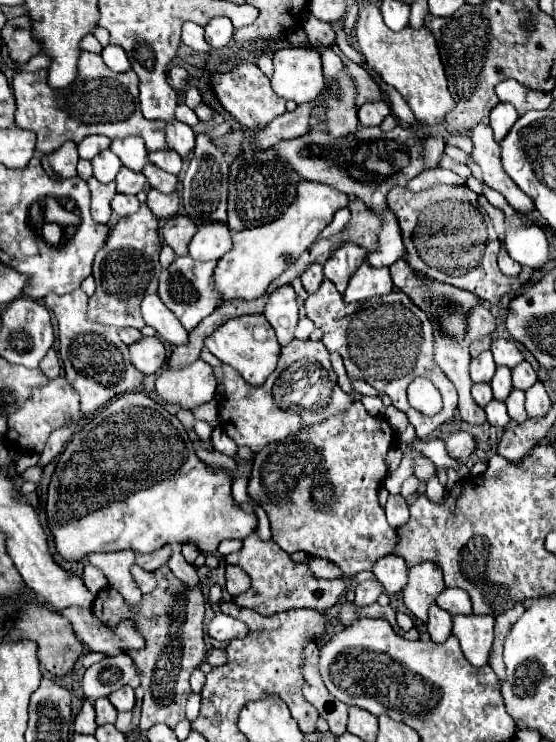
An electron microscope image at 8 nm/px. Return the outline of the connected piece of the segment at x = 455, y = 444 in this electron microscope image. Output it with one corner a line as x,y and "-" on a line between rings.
454,432
446,438
446,448
448,448
448,454
452,458
460,458
462,462
476,450
476,440
470,432

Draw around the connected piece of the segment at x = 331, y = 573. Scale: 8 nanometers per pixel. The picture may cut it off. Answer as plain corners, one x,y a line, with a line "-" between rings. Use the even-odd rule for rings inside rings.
310,558
308,568
310,568
310,572
314,572
314,576
326,578
326,580
342,576
342,570
336,564
332,564
330,560
324,560
324,558

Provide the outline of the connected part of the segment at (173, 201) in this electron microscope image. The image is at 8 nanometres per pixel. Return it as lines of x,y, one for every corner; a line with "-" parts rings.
152,188
148,192
148,200
146,200
148,208
154,212
154,216
158,220
166,220
170,216
174,216
180,208
180,196
178,192
170,192
170,194
164,194
164,192
158,192
156,188

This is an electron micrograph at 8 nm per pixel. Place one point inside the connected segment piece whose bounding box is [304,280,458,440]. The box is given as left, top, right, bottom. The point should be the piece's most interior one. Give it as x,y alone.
384,341

